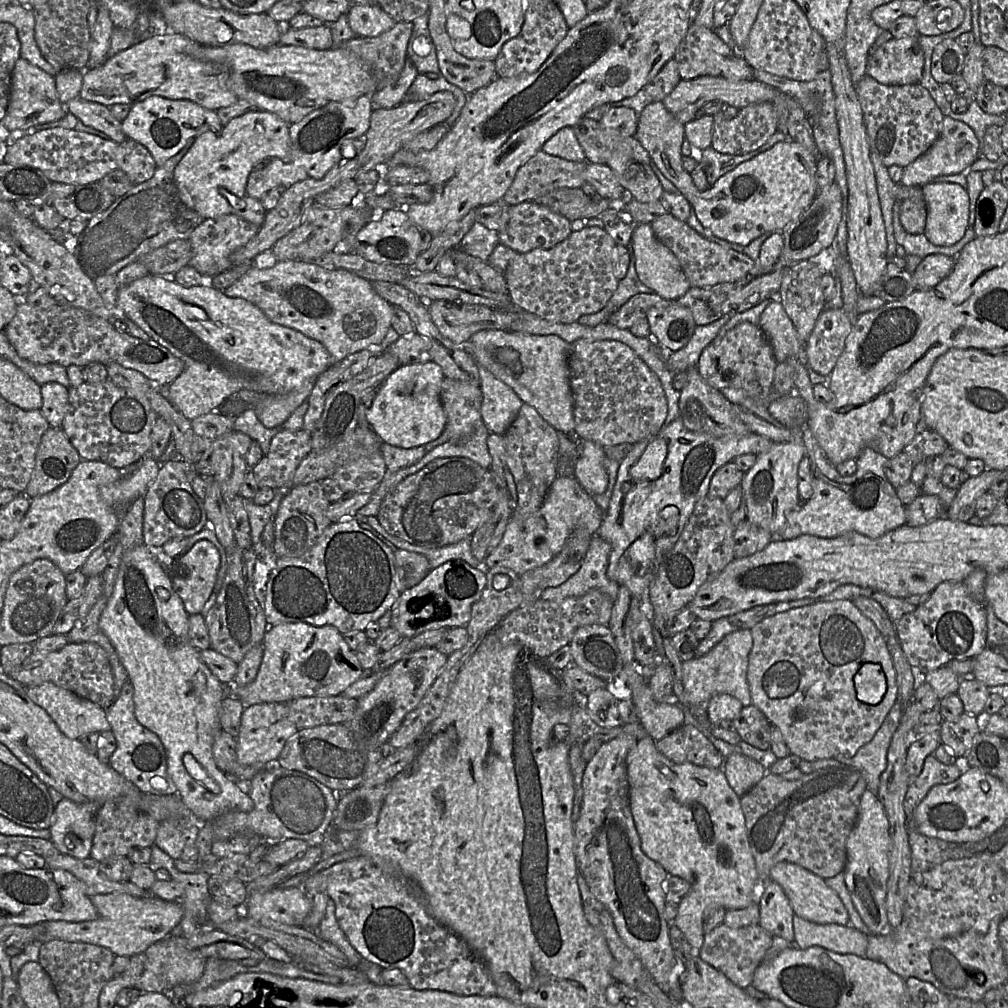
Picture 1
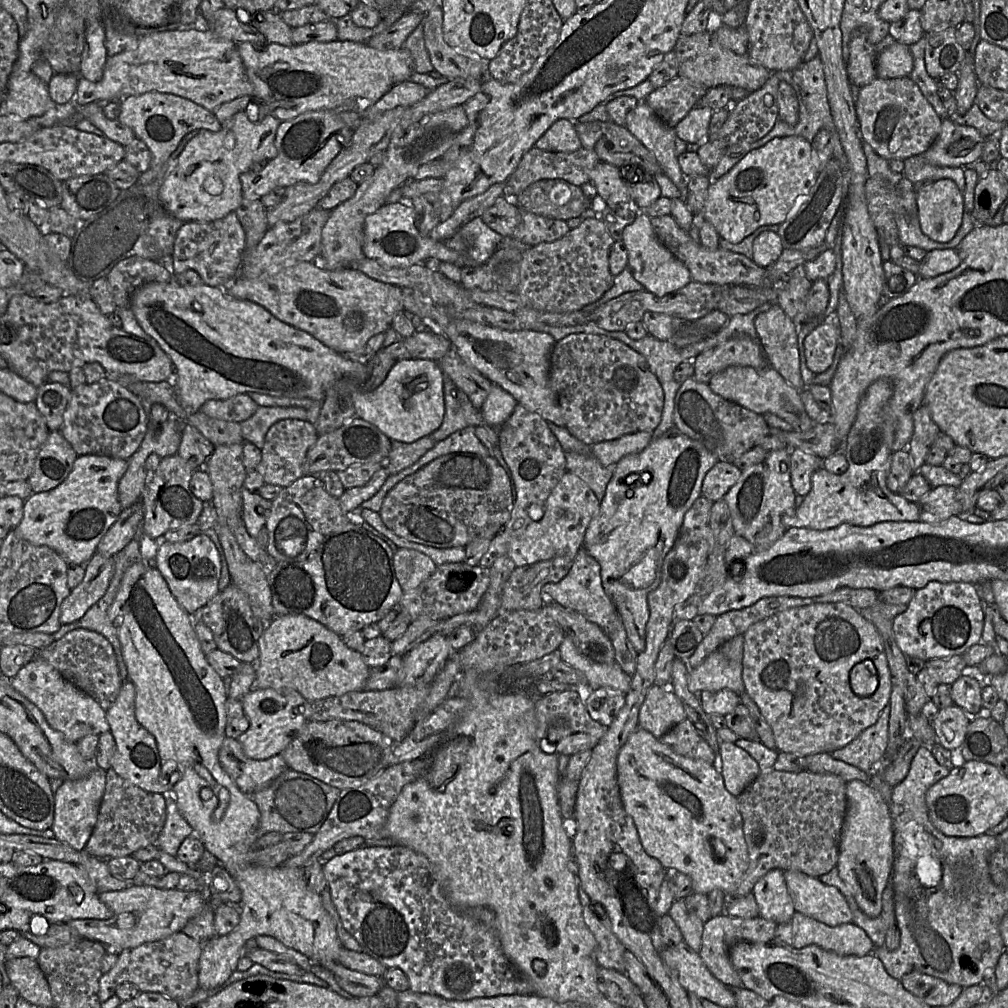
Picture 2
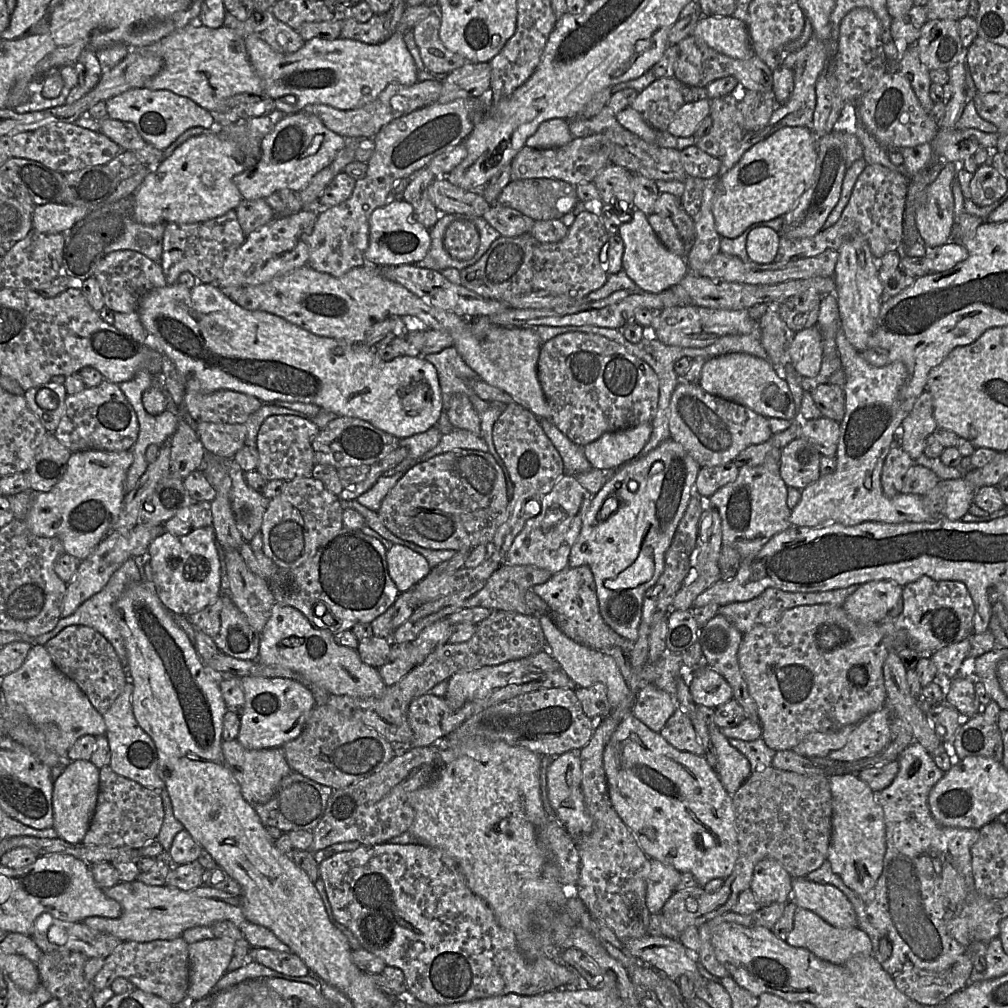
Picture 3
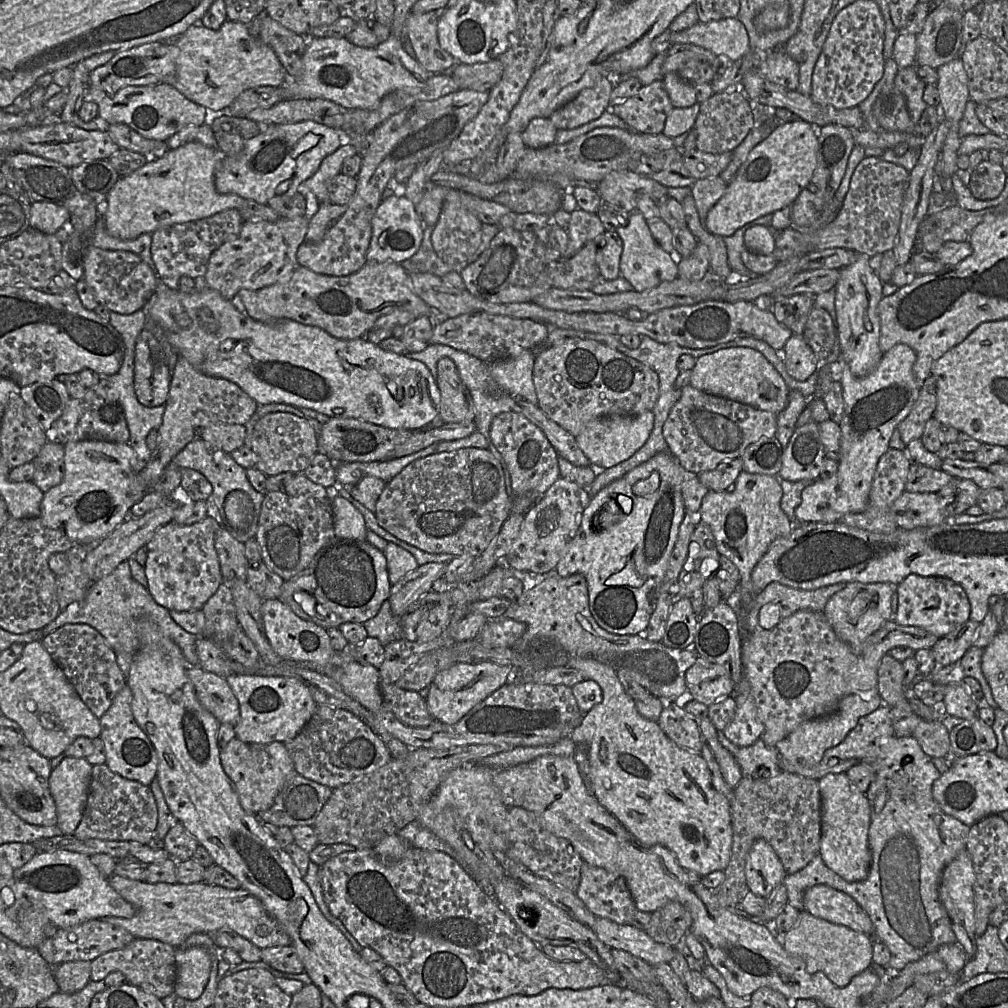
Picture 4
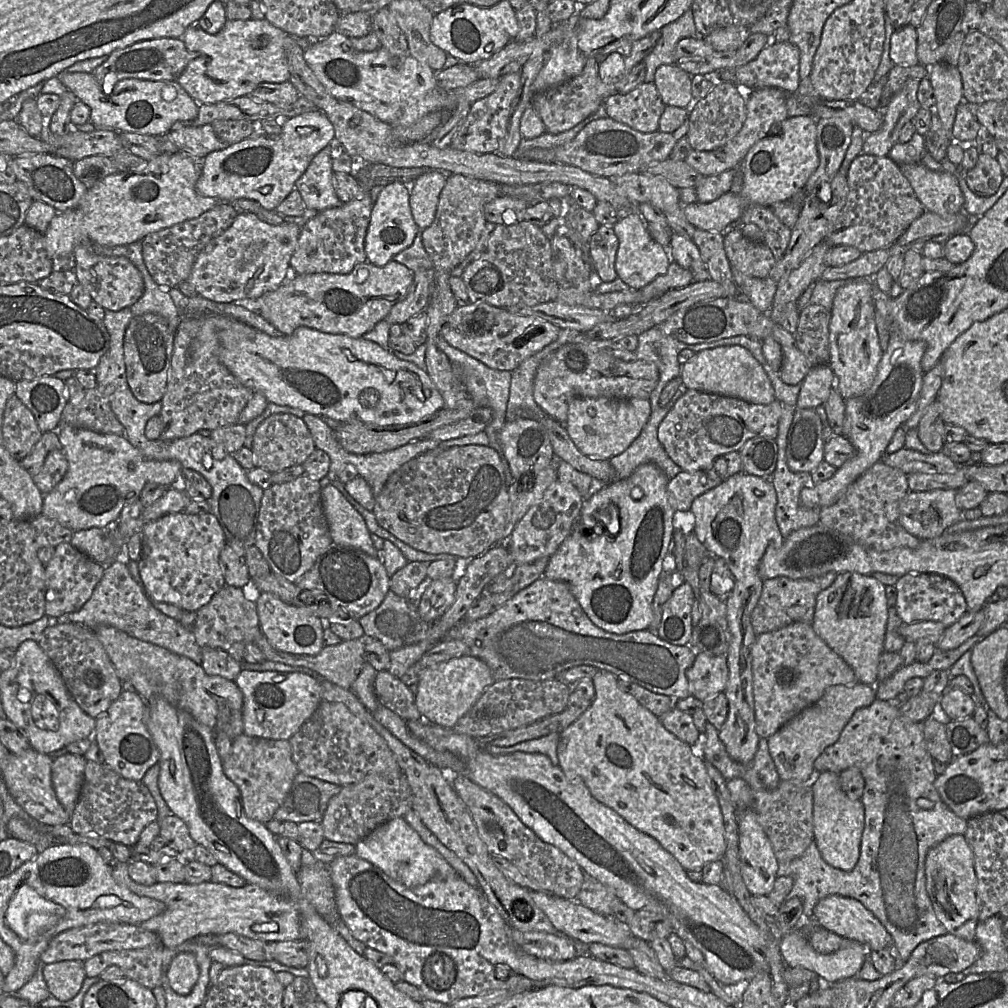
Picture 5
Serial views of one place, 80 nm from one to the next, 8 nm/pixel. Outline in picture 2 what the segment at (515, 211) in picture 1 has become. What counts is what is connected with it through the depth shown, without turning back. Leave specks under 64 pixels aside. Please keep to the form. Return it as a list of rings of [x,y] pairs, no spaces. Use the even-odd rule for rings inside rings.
[[[521,211],[521,222],[511,237],[533,247],[559,240],[569,231],[570,228],[565,220],[546,218]]]

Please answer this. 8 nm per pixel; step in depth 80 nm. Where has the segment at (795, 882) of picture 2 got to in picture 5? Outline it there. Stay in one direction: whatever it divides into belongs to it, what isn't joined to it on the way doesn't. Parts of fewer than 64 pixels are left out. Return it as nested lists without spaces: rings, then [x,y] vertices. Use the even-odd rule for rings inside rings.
[[[840,895],[827,896],[815,905],[813,918],[816,924],[828,931],[864,945],[868,949],[868,957],[871,951],[892,949],[892,937],[886,928],[872,912],[855,899]]]

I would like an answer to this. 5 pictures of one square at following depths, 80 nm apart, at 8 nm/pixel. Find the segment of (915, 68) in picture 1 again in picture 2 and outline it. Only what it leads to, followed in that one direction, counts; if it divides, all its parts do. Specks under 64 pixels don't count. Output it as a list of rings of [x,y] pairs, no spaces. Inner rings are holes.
[[[895,42],[877,56],[876,73],[878,78],[894,79],[909,77],[914,67],[909,46]]]

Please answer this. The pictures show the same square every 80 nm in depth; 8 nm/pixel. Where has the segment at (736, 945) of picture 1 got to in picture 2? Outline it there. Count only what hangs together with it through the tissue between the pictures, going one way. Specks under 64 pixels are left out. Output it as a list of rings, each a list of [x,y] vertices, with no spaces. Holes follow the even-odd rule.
[[[720,914],[711,917],[703,925],[701,948],[698,954],[711,974],[724,985],[727,987],[742,986],[742,981],[729,959],[730,947],[740,941],[760,944],[768,943],[773,940],[776,926],[775,922],[760,916],[747,919]]]

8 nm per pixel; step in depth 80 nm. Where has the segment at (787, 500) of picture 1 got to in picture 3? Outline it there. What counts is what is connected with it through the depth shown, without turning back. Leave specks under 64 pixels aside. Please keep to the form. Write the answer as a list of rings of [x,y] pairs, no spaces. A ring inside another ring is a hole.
[[[780,464],[741,467],[733,483],[720,488],[707,500],[707,504],[715,508],[721,517],[723,546],[737,550],[742,560],[757,555],[772,537],[791,527],[788,486],[779,469]]]

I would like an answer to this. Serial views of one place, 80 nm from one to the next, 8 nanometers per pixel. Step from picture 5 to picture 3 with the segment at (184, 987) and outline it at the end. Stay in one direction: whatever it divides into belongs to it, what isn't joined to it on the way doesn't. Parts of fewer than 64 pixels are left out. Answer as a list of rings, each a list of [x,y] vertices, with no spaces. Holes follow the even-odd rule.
[[[213,938],[189,944],[189,988],[187,998],[201,1000],[208,996],[227,973],[234,957],[232,938]]]

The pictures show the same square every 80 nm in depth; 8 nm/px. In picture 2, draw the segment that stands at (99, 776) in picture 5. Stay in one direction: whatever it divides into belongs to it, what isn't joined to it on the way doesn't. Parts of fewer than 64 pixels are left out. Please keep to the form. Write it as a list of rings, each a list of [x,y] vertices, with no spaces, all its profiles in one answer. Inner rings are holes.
[[[112,768],[105,771],[106,784],[101,800],[97,821],[93,832],[85,846],[86,852],[98,859],[133,855],[138,849],[155,844],[166,818],[165,799],[162,794],[146,791],[129,780],[119,776]]]

